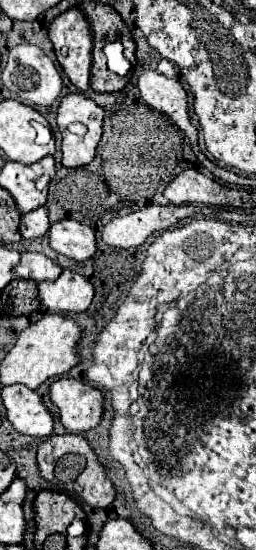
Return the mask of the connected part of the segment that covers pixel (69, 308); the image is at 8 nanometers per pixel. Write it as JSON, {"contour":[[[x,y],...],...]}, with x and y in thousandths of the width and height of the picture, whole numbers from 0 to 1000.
{"contour":[[[246,491],[207,513],[152,513],[152,542],[207,567],[332,567],[371,538],[363,516],[293,491]]]}

